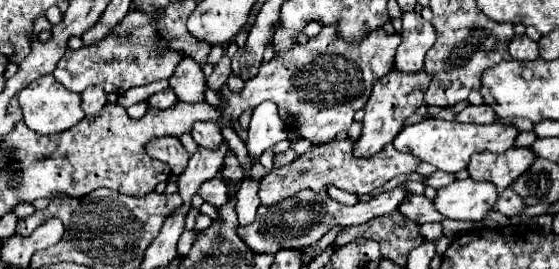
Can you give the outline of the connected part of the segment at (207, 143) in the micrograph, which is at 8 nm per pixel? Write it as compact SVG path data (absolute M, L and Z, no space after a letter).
M198 122L198 124L194 124L192 136L198 142L198 146L204 146L204 148L218 148L222 144L222 140L224 140L222 134L220 134L218 124L214 124L214 122Z

